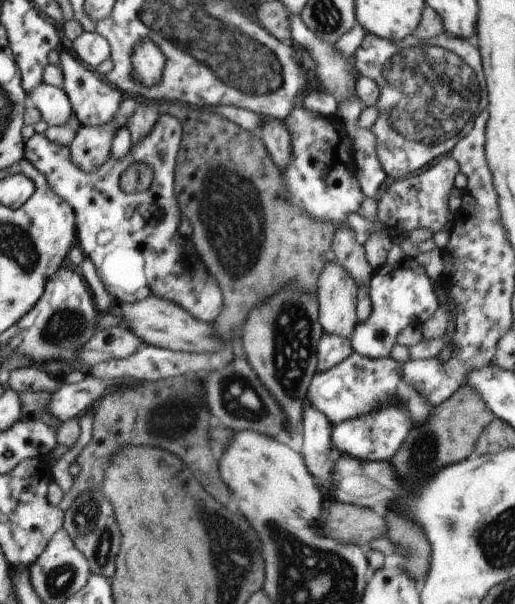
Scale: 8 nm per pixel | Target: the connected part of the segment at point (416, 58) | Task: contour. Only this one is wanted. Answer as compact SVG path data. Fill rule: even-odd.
M445 32L429 42L421 42L415 34L403 38L401 42L365 34L353 54L353 64L361 78L375 80L381 88L377 104L381 114L371 130L377 136L375 150L379 162L387 176L395 180L417 172L429 164L429 160L451 152L467 130L471 130L475 112L481 112L483 106L487 106L485 100L479 102L479 88L481 98L487 98L487 84L477 48Z

